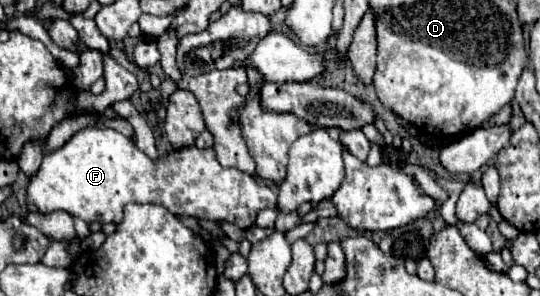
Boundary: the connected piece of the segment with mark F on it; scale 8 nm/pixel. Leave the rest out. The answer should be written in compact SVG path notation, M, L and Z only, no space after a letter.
M82 128L76 132L62 148L44 156L38 174L28 184L28 200L40 212L56 212L64 210L72 216L82 218L84 222L114 222L122 220L122 210L128 202L138 204L158 204L168 208L176 216L194 216L200 220L212 222L238 222L248 230L256 222L256 214L262 208L276 208L276 192L268 186L258 186L248 174L242 174L234 168L222 168L214 156L212 148L196 148L188 146L188 150L180 150L180 154L166 152L164 156L152 160L142 150L138 150L132 140L110 128Z

